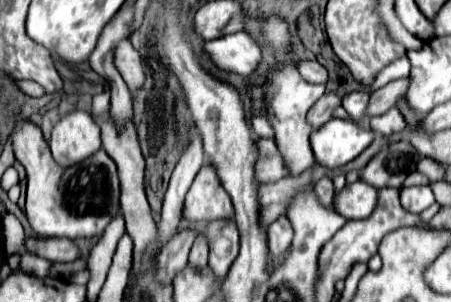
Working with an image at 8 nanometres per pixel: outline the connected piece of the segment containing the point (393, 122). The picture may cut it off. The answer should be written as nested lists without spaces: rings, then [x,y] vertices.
[[[392,107],[392,109],[390,109],[388,113],[384,113],[384,115],[370,117],[368,125],[370,125],[372,129],[376,129],[376,133],[380,133],[380,135],[400,133],[400,131],[404,131],[404,129],[408,127],[408,123],[406,123],[406,119],[404,119],[404,115],[400,113],[398,107]]]

